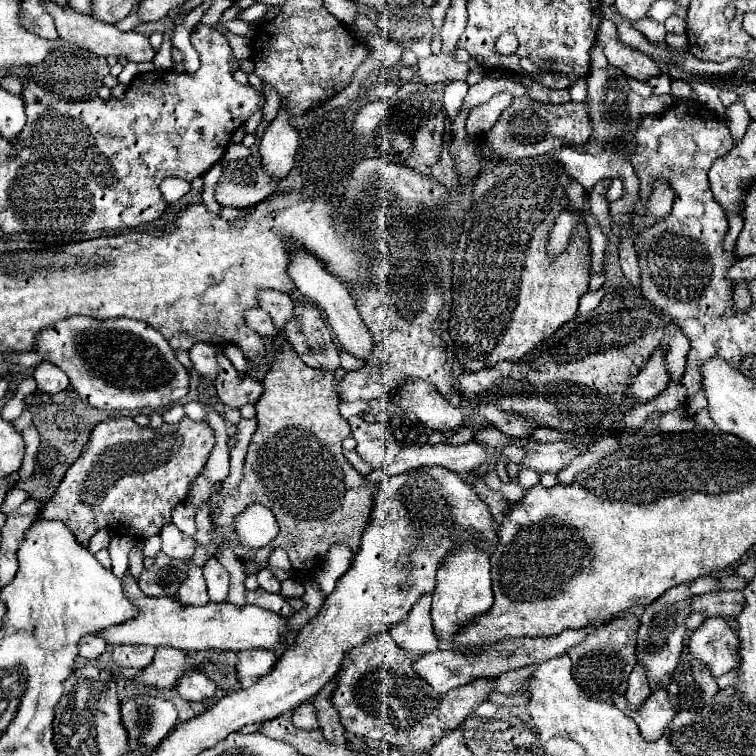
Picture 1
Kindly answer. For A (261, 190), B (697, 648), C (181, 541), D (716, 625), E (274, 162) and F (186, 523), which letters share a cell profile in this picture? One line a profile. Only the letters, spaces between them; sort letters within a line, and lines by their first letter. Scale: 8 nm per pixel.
A
B D
C
E
F

